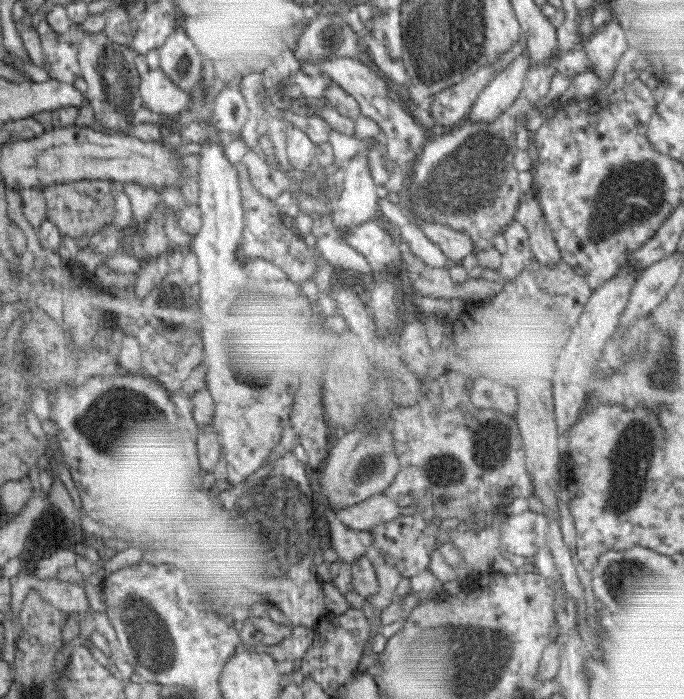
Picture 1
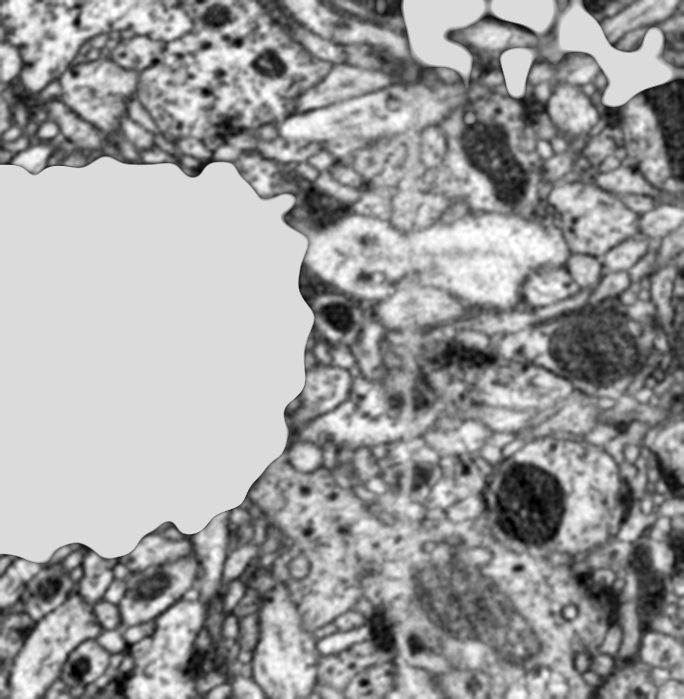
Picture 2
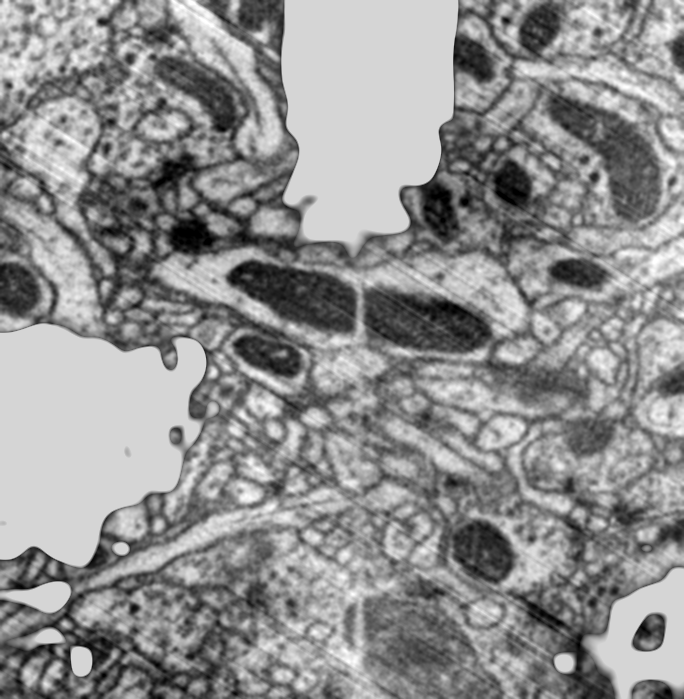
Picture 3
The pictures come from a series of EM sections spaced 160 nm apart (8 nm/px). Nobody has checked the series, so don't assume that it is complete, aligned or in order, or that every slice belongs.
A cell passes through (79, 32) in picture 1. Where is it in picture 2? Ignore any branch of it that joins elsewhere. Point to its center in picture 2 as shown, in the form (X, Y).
(159, 679)

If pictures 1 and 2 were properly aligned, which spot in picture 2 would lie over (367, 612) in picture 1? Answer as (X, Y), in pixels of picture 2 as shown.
(672, 236)

